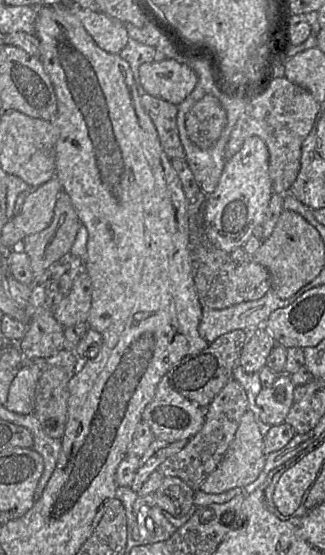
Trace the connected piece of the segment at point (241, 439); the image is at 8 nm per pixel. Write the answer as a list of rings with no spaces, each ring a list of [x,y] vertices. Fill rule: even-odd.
[[[248,410],[241,418],[234,440],[230,444],[218,467],[204,480],[200,490],[206,493],[221,493],[233,488],[247,486],[257,480],[266,461],[264,435],[261,433],[254,414]]]

